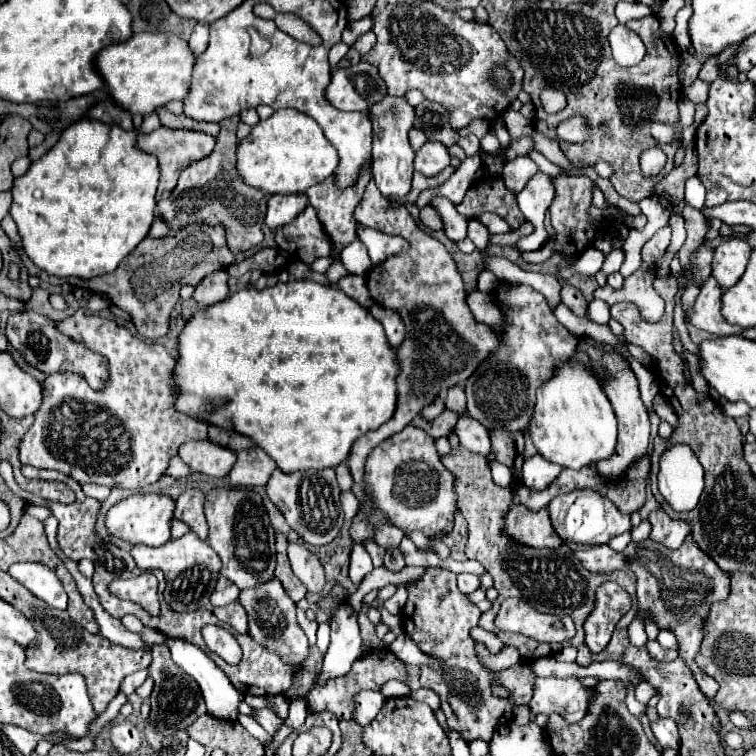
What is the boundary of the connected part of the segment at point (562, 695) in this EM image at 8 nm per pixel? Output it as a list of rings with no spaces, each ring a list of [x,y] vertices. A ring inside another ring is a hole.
[[[537,677],[533,699],[529,703],[531,711],[537,713],[561,713],[567,721],[579,721],[587,711],[589,689],[585,689],[579,679],[555,679]]]

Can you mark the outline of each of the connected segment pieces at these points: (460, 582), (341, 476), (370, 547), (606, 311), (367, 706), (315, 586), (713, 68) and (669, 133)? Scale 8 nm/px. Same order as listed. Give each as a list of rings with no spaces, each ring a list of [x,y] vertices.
[[[461,573],[457,575],[457,587],[461,593],[473,593],[479,587],[479,577],[471,573]]]
[[[341,463],[339,467],[335,467],[335,473],[337,473],[337,483],[341,487],[341,491],[349,491],[351,485],[353,485],[353,479],[351,479],[351,473],[349,473],[349,467],[345,463]]]
[[[366,540],[363,545],[371,556],[373,566],[380,567],[383,566],[384,555],[386,553],[386,549],[377,545],[373,540]]]
[[[595,299],[587,307],[587,316],[598,324],[607,324],[610,319],[610,306],[601,300]]]
[[[361,691],[355,697],[355,709],[359,709],[359,713],[353,713],[353,719],[359,721],[359,725],[369,725],[375,715],[379,713],[381,705],[383,705],[385,697],[379,691]]]
[[[289,543],[287,553],[297,579],[309,589],[309,593],[321,593],[325,587],[325,575],[319,557],[303,543]]]
[[[713,57],[713,61],[705,61],[705,65],[701,67],[699,77],[701,77],[705,83],[711,83],[711,81],[715,81],[715,79],[721,77],[721,67],[719,67],[717,59],[719,59],[719,57]]]
[[[655,123],[651,127],[651,135],[659,141],[659,143],[671,143],[673,137],[675,137],[675,129],[669,127],[669,125],[661,125],[661,123]]]

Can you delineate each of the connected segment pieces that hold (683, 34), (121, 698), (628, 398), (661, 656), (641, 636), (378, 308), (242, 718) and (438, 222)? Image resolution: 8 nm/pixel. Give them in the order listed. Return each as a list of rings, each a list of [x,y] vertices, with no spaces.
[[[685,5],[679,13],[677,13],[677,17],[675,17],[675,21],[677,21],[677,27],[675,27],[675,31],[673,31],[673,41],[675,41],[675,45],[685,53],[687,51],[687,47],[689,47],[689,17],[691,17],[691,5]]]
[[[119,693],[108,705],[107,709],[97,716],[97,721],[93,723],[91,731],[93,733],[99,733],[101,729],[113,720],[119,713],[120,708],[128,701],[127,696],[123,693]]]
[[[579,341],[579,349],[581,351],[587,351],[593,359],[593,365],[595,365],[595,371],[599,375],[603,375],[603,369],[605,369],[605,375],[607,379],[601,381],[611,405],[613,405],[613,411],[617,415],[617,421],[619,421],[619,443],[617,443],[617,451],[611,459],[607,461],[599,461],[595,465],[597,473],[601,479],[605,479],[609,485],[621,485],[625,483],[625,473],[629,471],[629,465],[635,465],[645,453],[647,453],[647,445],[649,445],[649,415],[647,415],[647,409],[639,397],[639,387],[637,387],[637,379],[633,375],[633,371],[629,369],[629,365],[619,357],[619,355],[609,355],[609,353],[603,353],[595,347],[589,345],[589,341]]]
[[[647,641],[647,651],[655,661],[675,661],[677,659],[677,651],[675,649],[663,649],[657,641]]]
[[[635,619],[631,625],[629,625],[629,641],[635,645],[635,647],[643,647],[645,641],[647,641],[647,635],[645,635],[645,625],[641,619]]]
[[[373,303],[373,309],[371,309],[373,317],[379,319],[385,327],[385,333],[389,337],[389,343],[391,345],[397,345],[401,341],[405,341],[405,323],[401,321],[401,315],[393,309],[385,309],[383,305],[377,305]]]
[[[239,715],[239,719],[237,719],[249,733],[253,733],[263,745],[267,745],[269,743],[269,739],[271,739],[271,735],[255,721],[255,719],[251,719],[251,717],[247,717],[247,715]]]
[[[425,205],[421,209],[421,215],[419,217],[421,217],[421,223],[427,225],[429,229],[441,229],[443,227],[443,219],[441,219],[439,211],[433,205]]]

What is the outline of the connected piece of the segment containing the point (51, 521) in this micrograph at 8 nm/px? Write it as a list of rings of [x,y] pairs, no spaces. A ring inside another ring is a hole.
[[[49,515],[45,521],[43,521],[43,527],[45,527],[45,535],[47,535],[47,541],[49,541],[49,547],[59,553],[59,547],[57,547],[57,539],[55,539],[55,533],[57,533],[57,519],[53,515]]]

